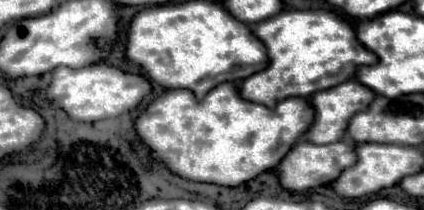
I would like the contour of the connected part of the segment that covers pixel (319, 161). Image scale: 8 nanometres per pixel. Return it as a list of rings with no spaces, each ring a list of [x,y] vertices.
[[[300,141],[294,145],[294,149],[290,149],[290,153],[286,153],[286,157],[278,163],[278,167],[274,169],[278,173],[280,185],[284,185],[284,189],[288,191],[306,191],[312,187],[320,187],[326,183],[332,183],[342,169],[354,165],[356,157],[352,153],[354,145],[352,143],[330,143],[330,145],[314,145],[308,141]]]

